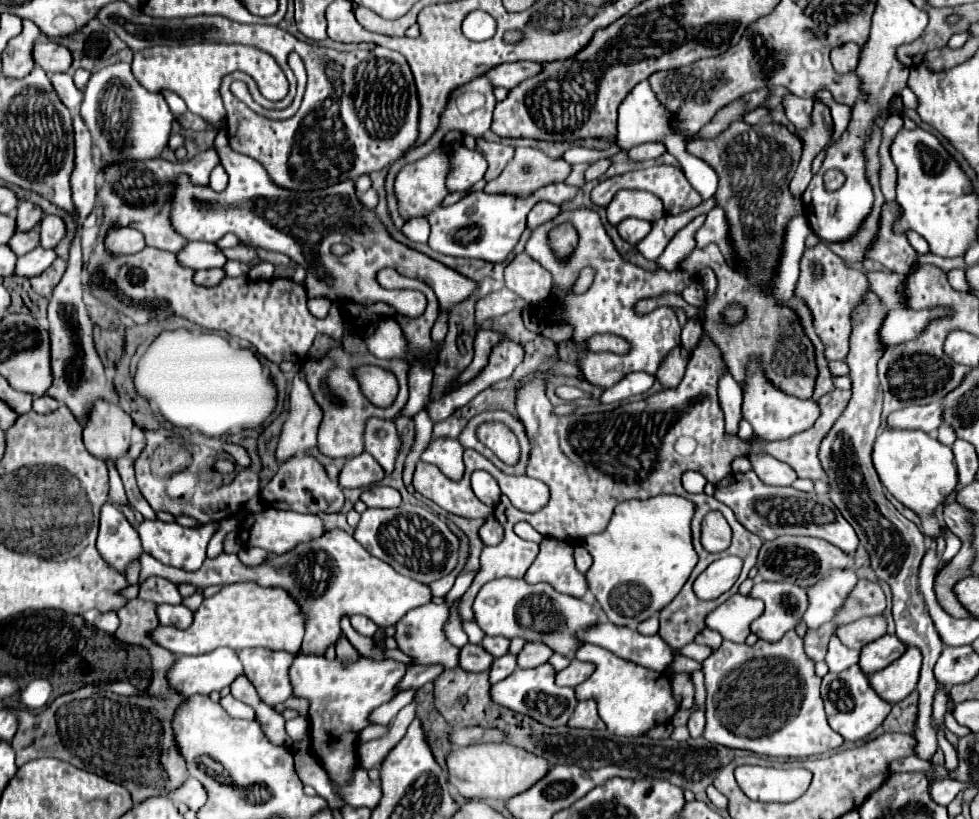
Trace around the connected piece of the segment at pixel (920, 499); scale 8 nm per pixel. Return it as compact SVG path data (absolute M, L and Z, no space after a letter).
M884 430L874 442L872 460L882 486L920 518L926 538L934 540L942 532L934 512L958 484L952 450L920 430Z

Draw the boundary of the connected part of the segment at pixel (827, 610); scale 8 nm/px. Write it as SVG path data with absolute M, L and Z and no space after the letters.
M852 568L830 572L826 580L820 580L806 588L808 594L808 610L804 622L808 628L818 628L824 622L834 618L834 612L842 606L848 592L858 582L856 572Z

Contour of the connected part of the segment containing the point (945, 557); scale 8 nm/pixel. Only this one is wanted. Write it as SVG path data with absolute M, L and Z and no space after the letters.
M944 528L944 536L946 536L946 550L944 550L944 554L942 554L942 562L940 562L940 566L938 568L942 568L948 560L950 560L950 556L954 556L956 554L956 548L960 548L960 538L956 536L956 534L952 534L948 528Z

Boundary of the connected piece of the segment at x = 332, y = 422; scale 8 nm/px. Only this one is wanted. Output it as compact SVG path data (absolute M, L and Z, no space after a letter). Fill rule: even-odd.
M338 346L338 348L330 348L326 354L322 354L322 360L318 360L318 364L314 364L314 360L308 360L304 362L302 366L302 372L304 372L304 378L310 386L310 392L314 396L314 400L318 402L318 406L322 408L324 412L324 418L322 418L322 424L320 424L320 430L318 430L318 450L324 454L324 456L330 456L330 458L348 458L348 456L358 456L362 454L362 434L364 434L364 422L366 418L370 416L378 416L378 418L386 418L390 420L396 412L402 410L402 406L408 402L408 372L410 372L410 362L404 360L404 358L392 358L392 360L378 360L374 356L352 356L350 352L346 352L344 346ZM358 364L376 364L376 366L382 366L382 368L388 368L396 374L398 378L398 384L400 384L400 390L394 398L394 402L388 406L388 408L380 408L380 406L374 406L362 392L360 392L360 386L358 382L354 380L352 376L352 368L358 366ZM326 380L330 390L342 400L340 406L336 404L330 404L324 394L320 394L320 382Z

